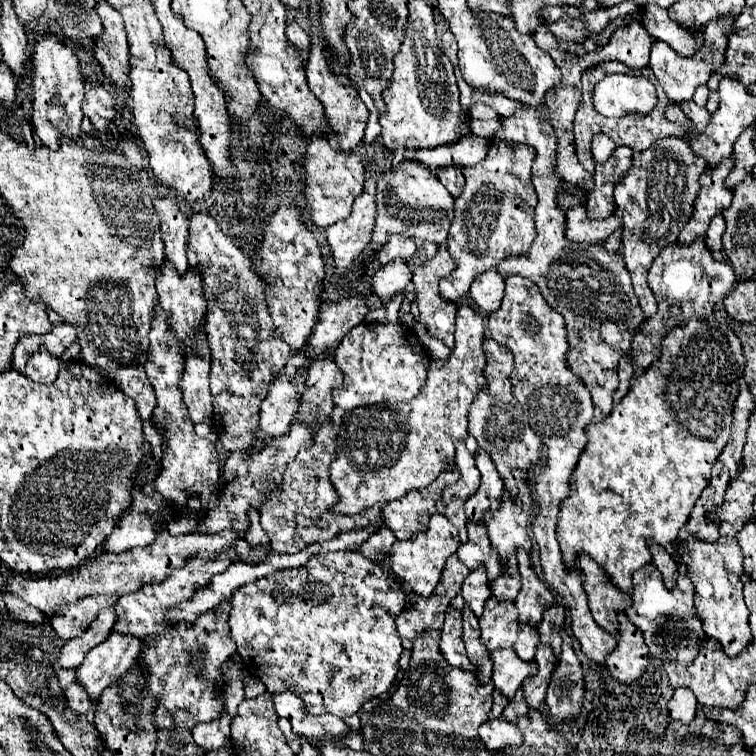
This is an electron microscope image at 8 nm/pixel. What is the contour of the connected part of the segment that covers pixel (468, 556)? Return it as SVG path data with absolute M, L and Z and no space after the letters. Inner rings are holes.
M469 520L467 532L469 532L469 540L467 544L459 546L457 550L459 558L463 560L463 564L467 564L469 570L475 570L477 566L485 566L487 578L495 580L495 576L501 574L501 560L499 560L499 554L491 548L485 524Z

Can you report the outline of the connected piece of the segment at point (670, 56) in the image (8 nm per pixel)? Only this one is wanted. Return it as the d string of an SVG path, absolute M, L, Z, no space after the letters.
M721 16L721 18L715 18L711 22L705 24L705 42L703 46L695 52L695 56L691 58L685 58L685 56L679 56L675 54L665 42L657 40L653 42L653 48L651 48L651 60L649 60L649 66L659 82L659 86L665 90L665 94L669 96L669 100L673 102L683 102L683 100L691 100L693 98L693 92L697 86L701 84L707 84L707 80L715 74L715 70L719 70L725 62L725 50L727 50L727 42L729 42L729 36L733 34L733 26L735 26L735 18L727 18L727 16Z

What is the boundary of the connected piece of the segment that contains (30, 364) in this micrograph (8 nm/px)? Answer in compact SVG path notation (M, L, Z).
M33 352L33 354L29 354L29 360L27 360L25 368L21 368L19 372L23 376L27 376L29 380L33 380L33 382L53 384L57 374L59 374L59 366L61 366L61 362L53 354Z

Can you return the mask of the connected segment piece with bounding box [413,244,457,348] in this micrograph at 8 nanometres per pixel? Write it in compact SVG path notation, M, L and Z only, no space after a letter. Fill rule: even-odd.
M445 244L439 246L439 252L435 254L435 258L415 266L413 270L413 284L415 284L415 294L417 294L417 306L419 306L419 320L423 324L427 324L427 330L433 338L439 338L443 344L447 344L449 348L455 342L455 316L457 316L457 306L453 302L447 302L439 296L439 280L455 270L455 262L449 256L449 250Z

